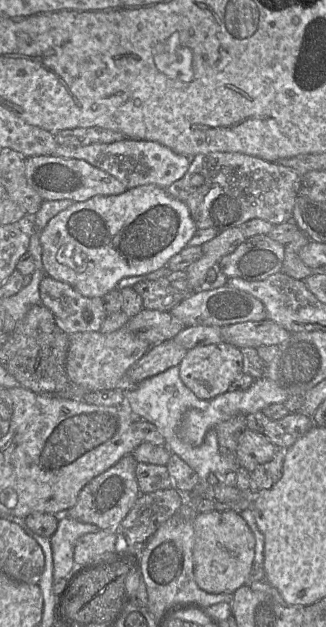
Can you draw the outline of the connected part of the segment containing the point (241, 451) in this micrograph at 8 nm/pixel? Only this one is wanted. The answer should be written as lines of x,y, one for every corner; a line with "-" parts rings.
246,429
238,441
237,466
252,472
257,466
272,460
275,450
276,445
262,433

